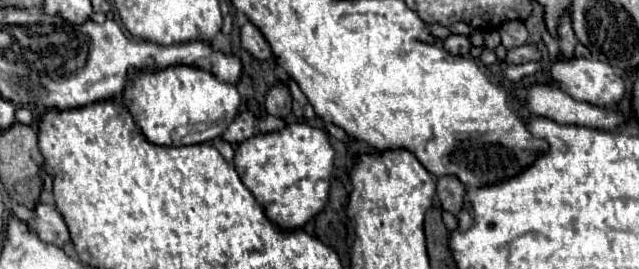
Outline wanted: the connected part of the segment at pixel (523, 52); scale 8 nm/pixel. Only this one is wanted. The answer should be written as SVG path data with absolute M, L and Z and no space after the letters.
M533 44L513 48L507 54L507 62L511 62L511 64L525 64L525 62L531 62L531 60L541 60L541 50Z

